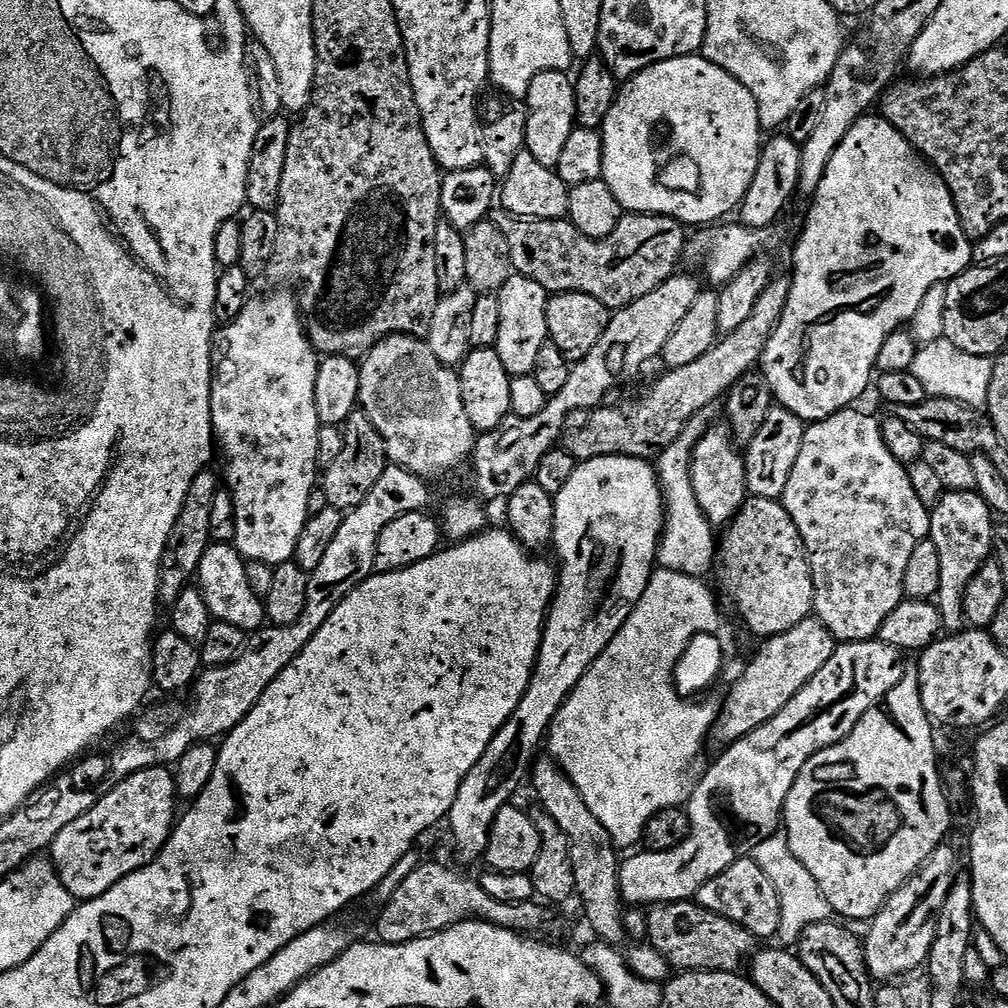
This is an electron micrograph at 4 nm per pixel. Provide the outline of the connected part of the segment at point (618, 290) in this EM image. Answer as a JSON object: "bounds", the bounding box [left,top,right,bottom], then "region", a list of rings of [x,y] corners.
{"bounds":[495,214,686,310],"region":[[[500,214],[495,217],[495,224],[506,236],[509,243],[510,262],[512,271],[517,276],[525,276],[538,286],[542,286],[550,294],[558,292],[581,292],[590,294],[590,298],[598,298],[609,310],[625,308],[630,302],[650,294],[662,282],[677,275],[680,256],[686,252],[685,225],[678,220],[671,220],[668,216],[650,216],[647,214],[625,214],[622,222],[618,222],[618,230],[601,240],[586,238],[573,226],[572,221],[563,220],[526,220],[523,218],[509,218]]]}

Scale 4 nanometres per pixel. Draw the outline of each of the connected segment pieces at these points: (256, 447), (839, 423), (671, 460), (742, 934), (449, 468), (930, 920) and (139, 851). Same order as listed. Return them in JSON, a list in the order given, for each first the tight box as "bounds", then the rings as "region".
[{"bounds":[212,292,321,564],"region":[[[284,292],[253,295],[242,314],[217,327],[212,338],[212,434],[224,459],[223,479],[236,511],[234,547],[245,561],[287,564],[295,557],[298,534],[308,521],[310,492],[318,486],[318,438],[321,422],[314,406],[314,378],[321,357],[308,340],[300,305]]]},{"bounds":[782,407,932,642],"region":[[[855,407],[845,408],[844,411],[834,414],[825,420],[818,420],[809,423],[804,429],[804,437],[802,438],[802,450],[798,450],[798,462],[794,462],[794,470],[790,470],[790,482],[786,482],[786,490],[782,497],[784,509],[790,514],[790,518],[794,522],[794,526],[798,526],[800,537],[804,543],[804,552],[808,556],[808,565],[812,571],[812,585],[814,586],[814,598],[812,599],[812,611],[817,620],[822,622],[822,626],[826,626],[826,630],[830,630],[830,634],[837,642],[859,642],[862,640],[871,640],[879,637],[882,622],[886,622],[886,618],[890,618],[892,611],[899,606],[901,600],[905,599],[904,579],[906,578],[906,566],[910,563],[910,554],[914,554],[914,546],[918,546],[918,542],[929,539],[930,522],[932,521],[930,510],[926,506],[922,506],[922,502],[918,499],[918,494],[914,494],[914,486],[910,486],[910,478],[905,465],[898,462],[898,458],[894,458],[894,454],[890,454],[890,450],[886,450],[886,442],[882,442],[882,430],[880,429],[881,421],[875,420],[872,416],[867,416],[864,412],[856,412]]]},{"bounds":[656,408,718,578],"region":[[[704,408],[699,415],[687,423],[685,430],[675,442],[656,458],[657,476],[660,488],[663,490],[665,503],[664,533],[660,539],[657,552],[657,563],[676,573],[702,578],[706,572],[715,567],[718,554],[718,542],[714,538],[714,526],[709,522],[701,508],[698,498],[694,495],[692,480],[692,456],[697,442],[711,427],[712,408]]]},{"bounds":[647,902,754,973],"region":[[[695,902],[682,904],[657,904],[648,912],[648,939],[647,943],[666,958],[666,962],[681,973],[685,972],[736,972],[739,964],[753,955],[754,938],[742,926],[706,910]]]},{"bounds":[359,336,478,477],"region":[[[387,336],[368,351],[360,364],[359,407],[374,422],[374,430],[382,434],[389,461],[418,477],[444,476],[454,471],[471,457],[476,447],[478,433],[470,418],[466,418],[466,406],[462,406],[459,375],[436,357],[427,339],[419,336]]]},{"bounds":[862,842,961,982],"region":[[[945,842],[936,848],[923,866],[882,906],[878,915],[872,917],[868,932],[862,938],[864,964],[868,975],[876,982],[892,982],[895,976],[904,976],[915,968],[925,967],[930,946],[936,933],[936,919],[946,903],[946,896],[961,875],[960,856]]]},{"bounds":[50,767,178,901],"region":[[[167,767],[147,768],[123,782],[82,818],[70,822],[50,849],[50,863],[73,901],[93,900],[160,855],[178,823],[176,777]]]}]

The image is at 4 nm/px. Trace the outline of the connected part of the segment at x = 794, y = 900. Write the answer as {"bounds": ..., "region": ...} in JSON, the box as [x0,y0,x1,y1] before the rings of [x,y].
{"bounds":[754,834,834,945],"region":[[[777,834],[766,838],[757,846],[754,858],[758,866],[762,866],[766,878],[774,882],[774,890],[778,890],[778,902],[782,902],[782,926],[778,937],[781,945],[795,945],[810,926],[826,924],[833,919],[834,913],[830,902],[826,902],[826,894],[822,894],[810,870],[806,870],[806,866],[794,858],[787,835]]]}

